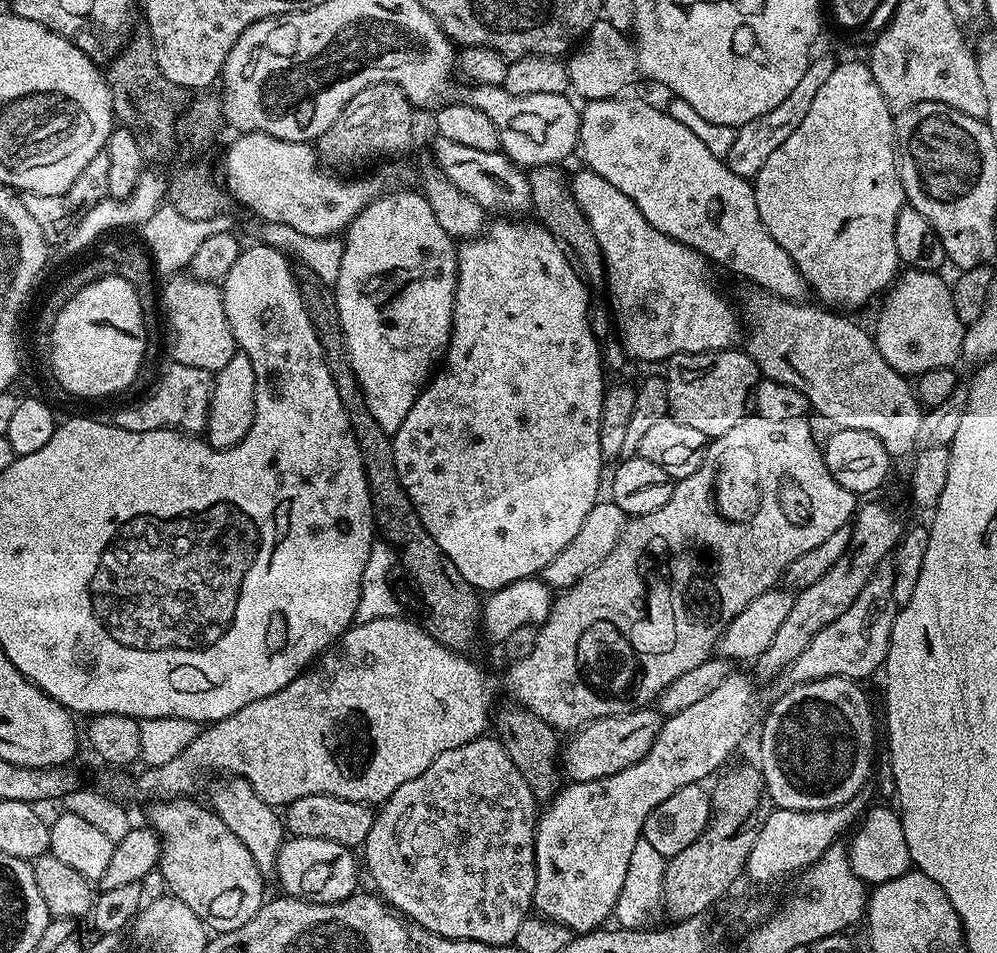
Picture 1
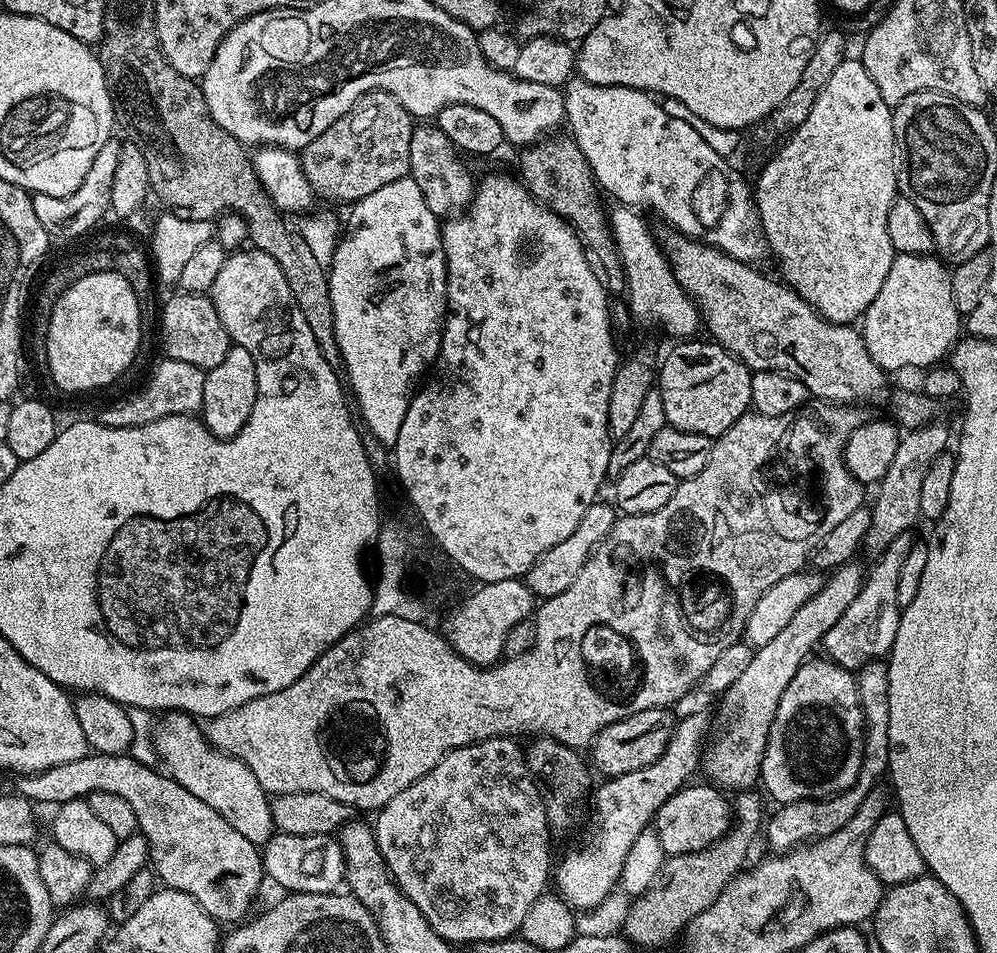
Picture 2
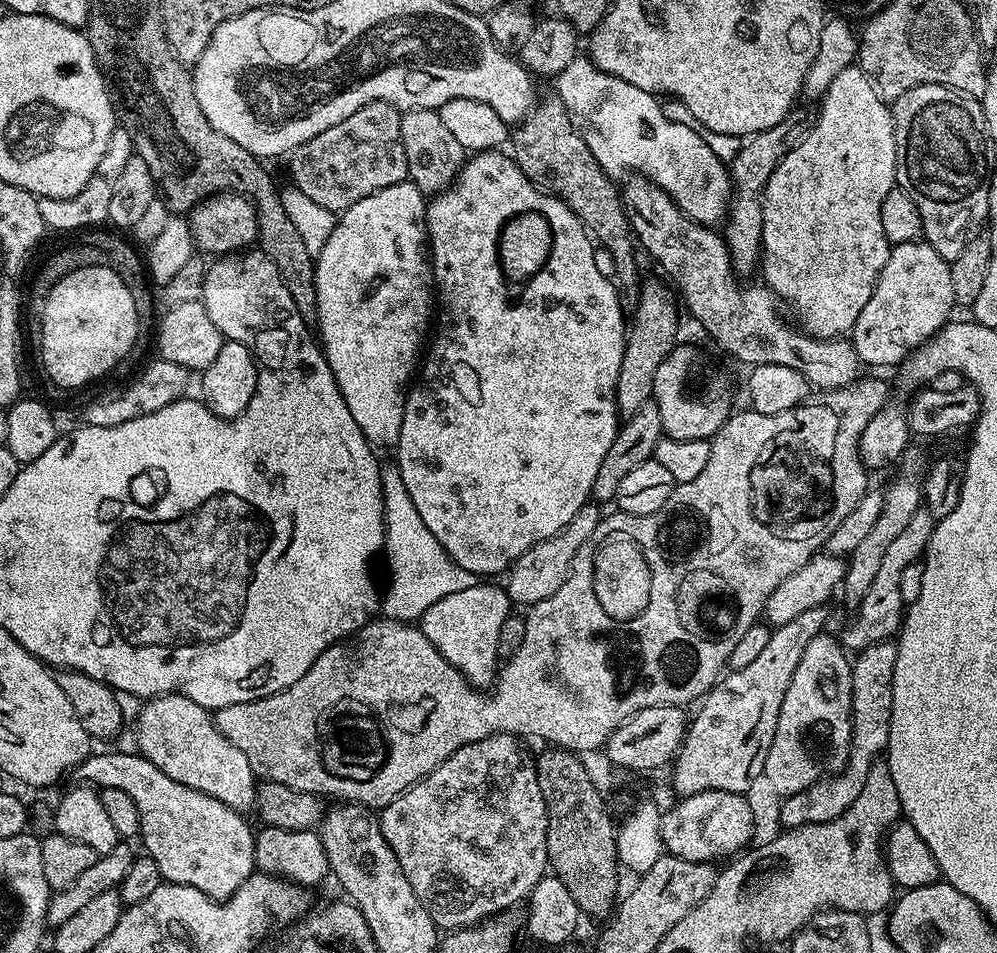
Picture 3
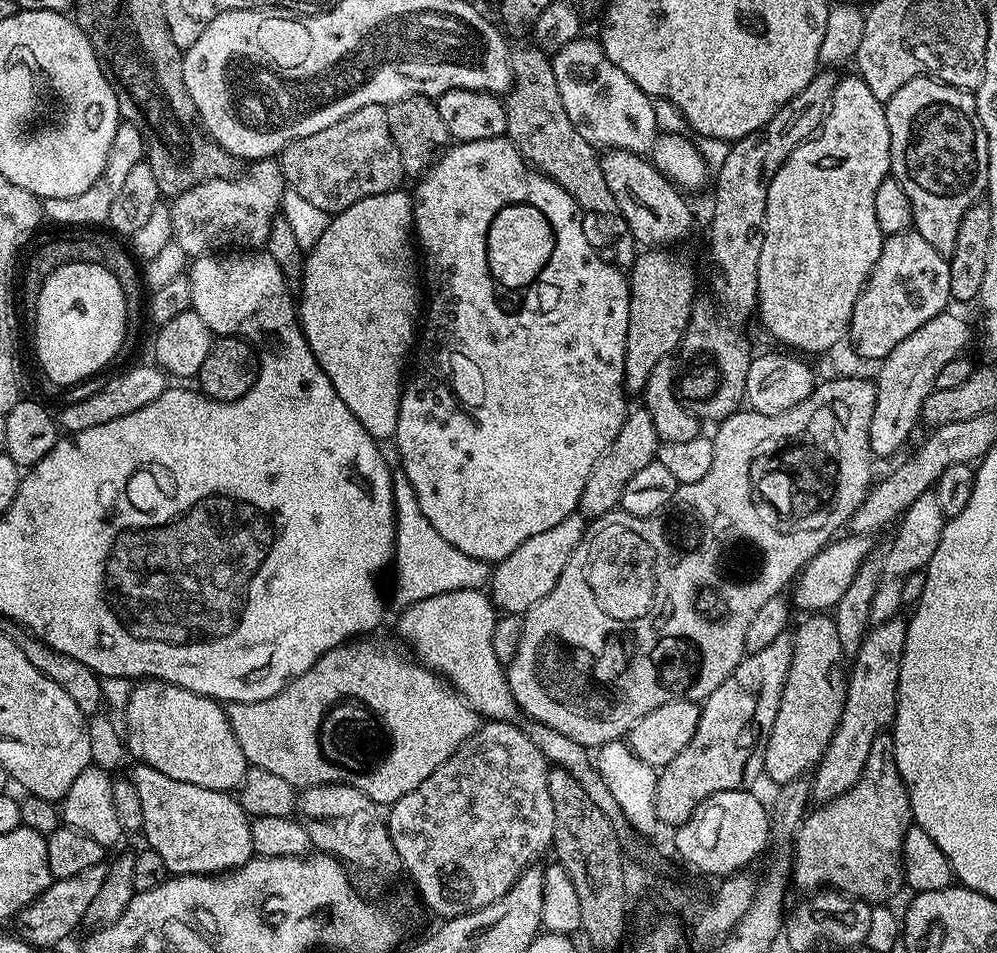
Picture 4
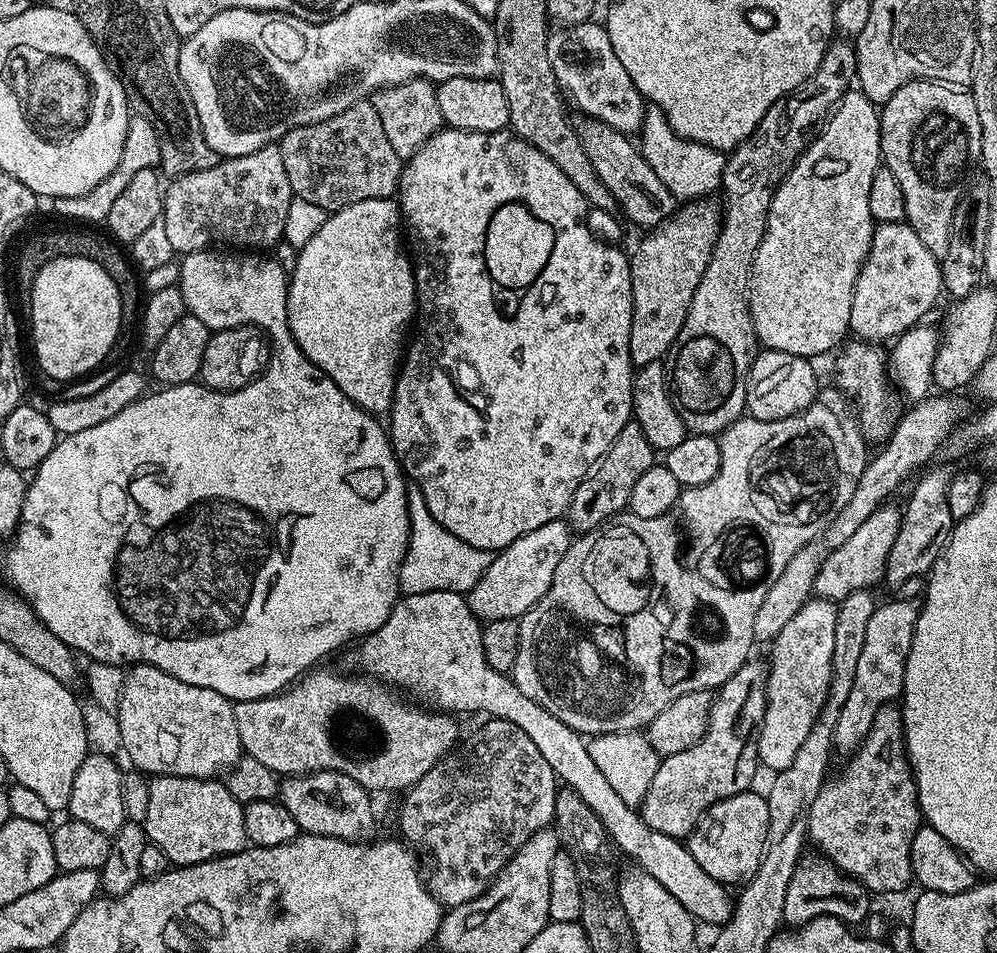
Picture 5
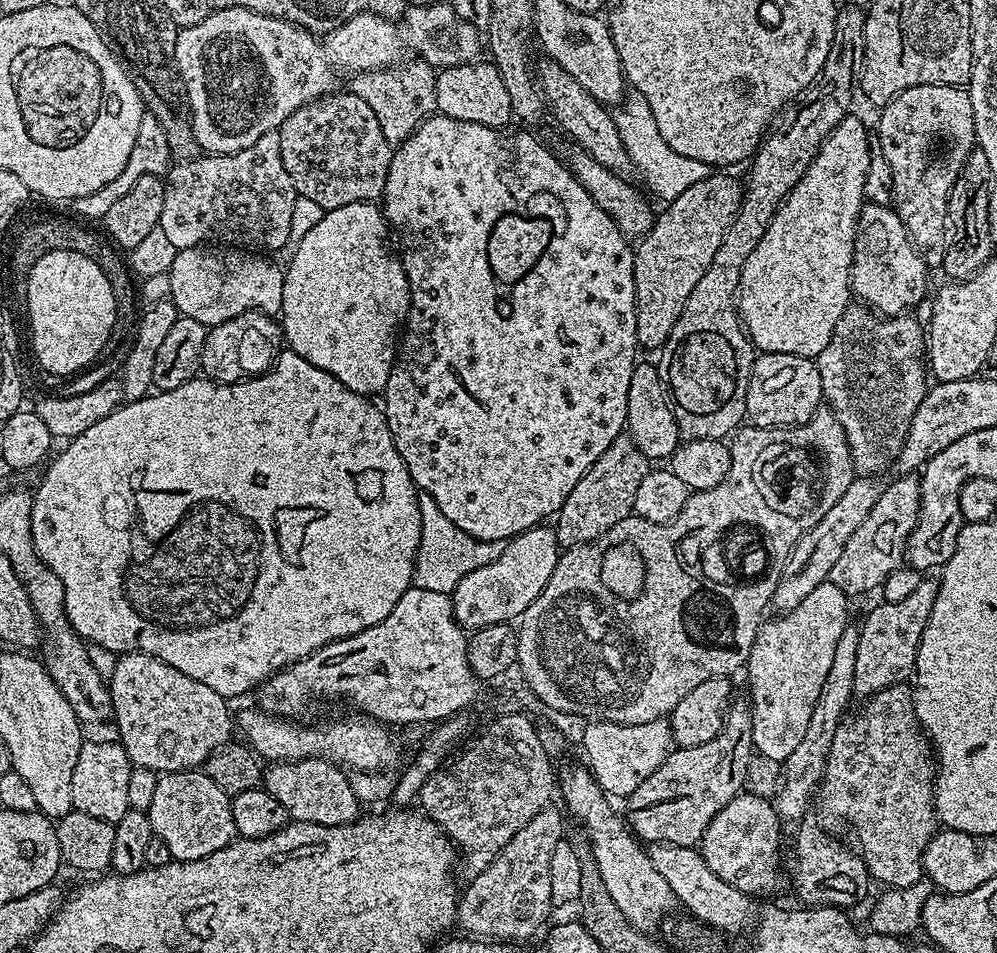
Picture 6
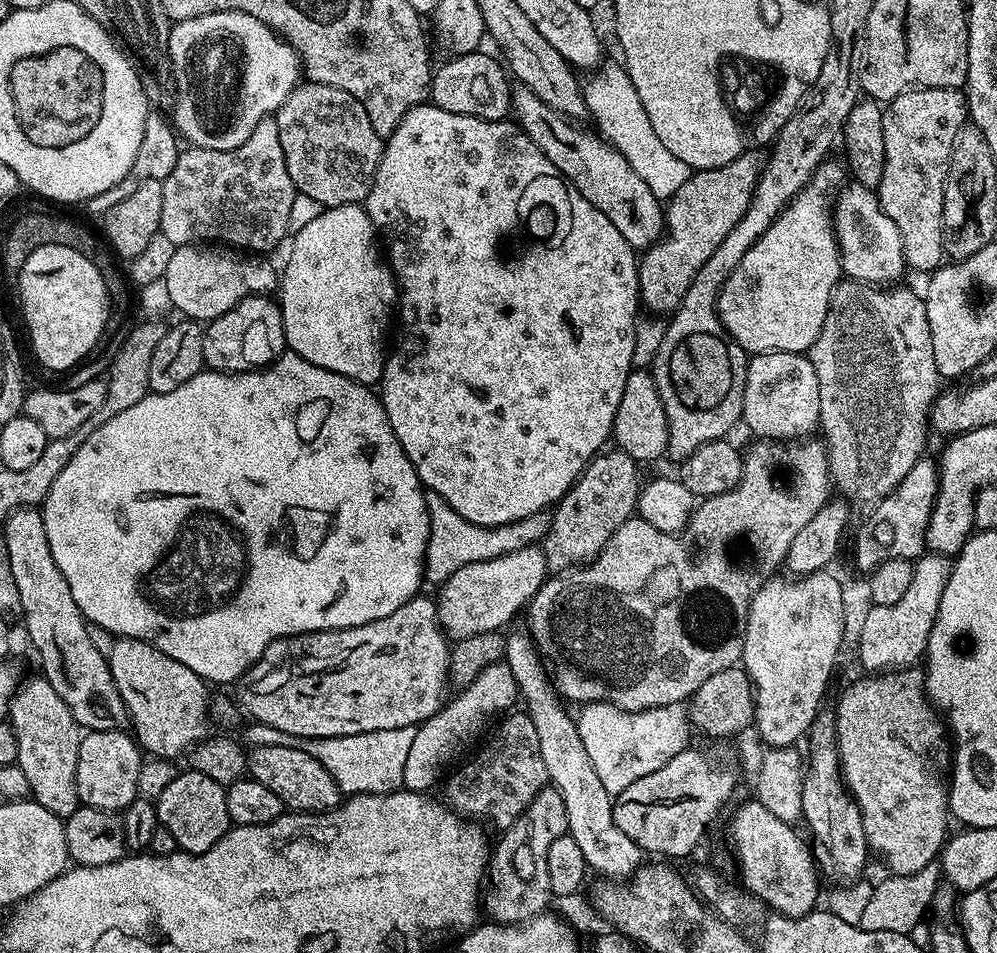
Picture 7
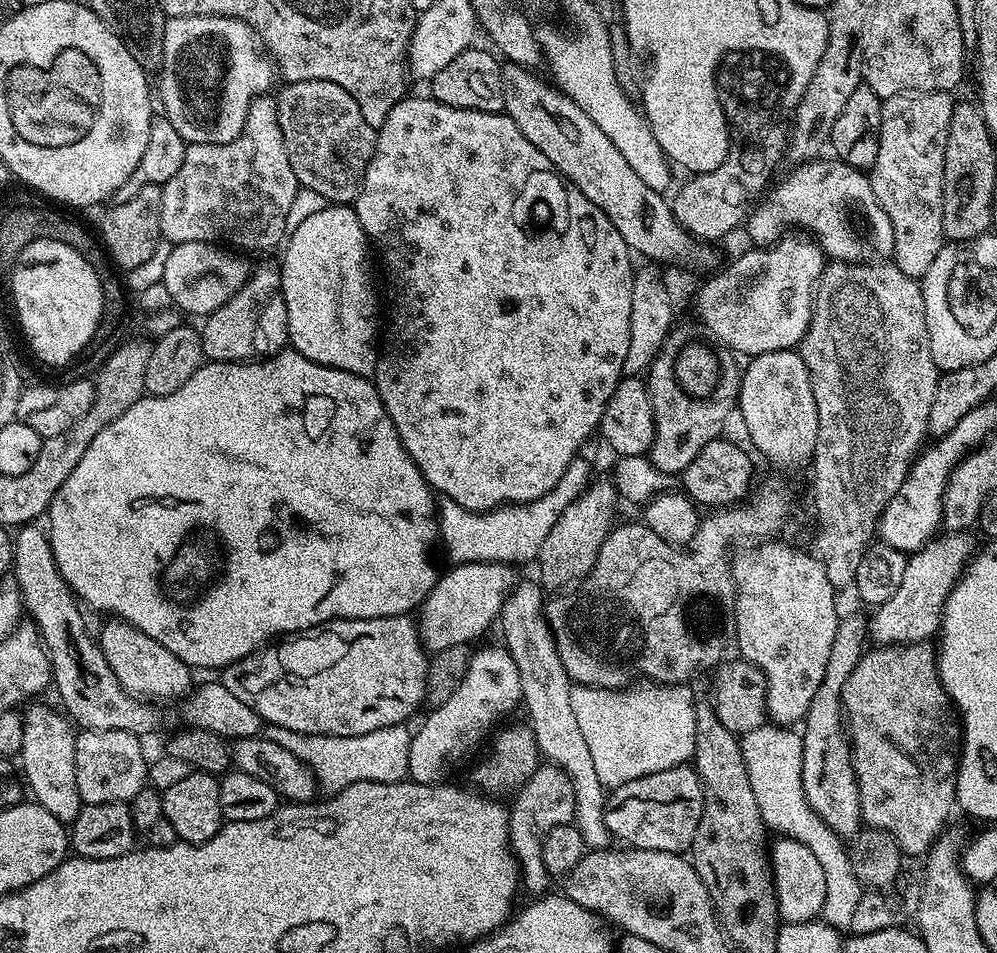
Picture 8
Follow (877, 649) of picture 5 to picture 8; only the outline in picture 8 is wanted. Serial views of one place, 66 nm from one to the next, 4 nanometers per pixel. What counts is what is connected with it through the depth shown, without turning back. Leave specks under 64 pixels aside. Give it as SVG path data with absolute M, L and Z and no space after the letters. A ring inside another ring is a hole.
M968 532L940 534L907 557L906 570L898 590L870 616L870 636L876 639L877 645L923 644L939 633L944 603L978 548L970 537Z

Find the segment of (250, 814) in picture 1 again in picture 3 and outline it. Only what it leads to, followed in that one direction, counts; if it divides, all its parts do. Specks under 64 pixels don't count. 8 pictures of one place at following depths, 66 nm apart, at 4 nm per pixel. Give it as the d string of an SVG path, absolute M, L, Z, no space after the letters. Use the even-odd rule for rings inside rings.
M174 694L165 696L153 696L143 701L140 709L140 717L134 721L136 728L136 740L140 755L146 757L162 774L170 774L174 782L182 782L182 786L190 786L190 790L202 790L202 794L210 794L210 798L218 798L226 806L230 806L235 812L244 814L255 809L256 789L258 777L253 772L250 762L246 762L246 754L234 746L218 730L213 713L209 709L198 706L198 702L190 702L190 698Z

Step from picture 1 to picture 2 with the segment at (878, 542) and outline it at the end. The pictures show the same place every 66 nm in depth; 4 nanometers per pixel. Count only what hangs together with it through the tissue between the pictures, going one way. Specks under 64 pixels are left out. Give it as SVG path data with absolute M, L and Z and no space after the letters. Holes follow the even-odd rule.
M849 562L835 569L831 573L832 576L823 581L818 590L818 594L814 594L814 598L810 598L810 602L806 602L799 610L794 613L794 618L790 618L790 622L786 622L786 626L782 626L782 630L778 630L778 634L774 634L774 638L770 638L770 642L766 642L766 646L755 649L750 658L750 666L746 666L746 670L738 678L738 682L734 682L723 693L720 704L720 724L724 729L717 734L716 737L707 741L706 747L701 755L699 767L705 772L707 779L711 781L715 787L721 790L729 790L728 788L736 788L735 790L748 790L753 787L760 779L760 767L762 766L762 758L766 754L766 742L770 734L770 726L774 722L774 714L778 714L778 702L782 702L782 694L786 694L786 686L790 686L790 678L794 678L794 674L798 674L798 670L804 665L805 660L813 655L812 652L821 647L824 636L830 630L830 626L834 626L834 622L838 622L838 618L842 618L842 614L846 614L846 609L850 607L850 602L854 602L854 598L858 598L860 587L864 585L866 572L862 567L859 568L856 562Z

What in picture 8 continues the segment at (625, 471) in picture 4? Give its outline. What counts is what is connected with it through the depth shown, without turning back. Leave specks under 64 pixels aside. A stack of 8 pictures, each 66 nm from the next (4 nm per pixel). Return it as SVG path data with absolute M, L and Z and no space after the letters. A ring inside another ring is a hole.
M593 479L582 495L570 506L566 506L566 510L562 510L558 522L554 522L550 534L546 534L546 542L542 542L542 550L535 558L535 563L540 564L539 583L549 593L559 593L590 574L602 542L614 527L612 515L616 512L616 500L618 501L618 493L611 479Z

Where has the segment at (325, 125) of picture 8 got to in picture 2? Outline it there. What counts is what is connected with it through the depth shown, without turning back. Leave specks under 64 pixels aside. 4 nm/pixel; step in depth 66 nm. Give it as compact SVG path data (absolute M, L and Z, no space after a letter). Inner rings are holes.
M367 92L334 126L322 130L299 153L300 165L313 193L324 200L341 200L345 206L398 182L410 173L410 138L414 118L389 92Z

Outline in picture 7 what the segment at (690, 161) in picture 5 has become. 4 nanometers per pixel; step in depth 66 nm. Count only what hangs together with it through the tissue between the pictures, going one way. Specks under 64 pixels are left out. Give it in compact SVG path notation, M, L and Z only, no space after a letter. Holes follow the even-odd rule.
M605 63L595 73L589 84L583 85L584 101L591 119L600 126L598 132L613 148L616 148L630 166L634 166L634 174L654 190L654 194L662 202L667 202L690 175L690 169L682 158L670 154L666 146L662 146L658 134L654 134L654 126L650 126L650 117L646 114L646 106L642 106L642 98L638 98L638 90L630 82L628 72L623 63Z

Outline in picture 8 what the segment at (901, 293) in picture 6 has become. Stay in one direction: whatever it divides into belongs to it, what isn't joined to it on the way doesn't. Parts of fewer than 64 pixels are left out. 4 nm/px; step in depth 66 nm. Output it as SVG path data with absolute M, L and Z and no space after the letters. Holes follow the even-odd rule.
M835 158L824 159L797 163L793 167L796 169L755 205L754 211L746 220L746 229L748 228L748 236L753 240L753 245L774 244L793 230L803 229L805 233L815 237L825 257L836 262L863 261L867 257L864 255L868 252L868 240L872 243L873 250L880 255L877 257L891 257L894 253L894 226L890 226L886 210L880 205L878 198L874 198L871 179L859 168ZM852 208L857 208L864 215L864 220L868 223L868 240L856 229L856 224L852 221Z

